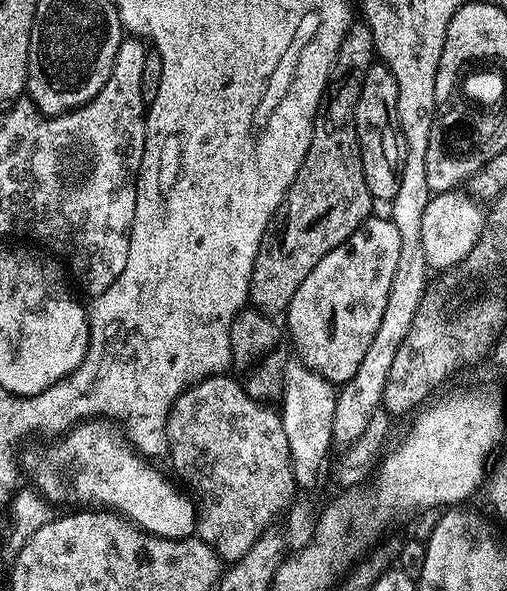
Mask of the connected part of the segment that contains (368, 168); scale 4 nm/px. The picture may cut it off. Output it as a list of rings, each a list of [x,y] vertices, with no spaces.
[[[381,62],[366,71],[358,101],[354,103],[354,121],[360,146],[360,158],[364,166],[364,182],[368,182],[368,190],[375,201],[389,202],[396,198],[396,190],[400,190],[400,174],[404,170],[406,144],[398,130],[396,118],[396,78],[392,78],[386,65]]]

